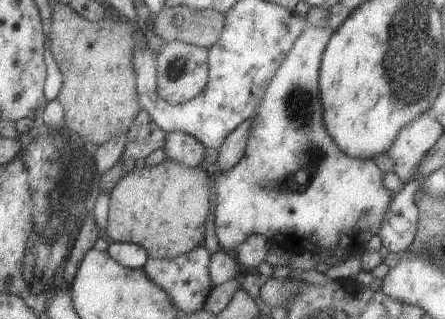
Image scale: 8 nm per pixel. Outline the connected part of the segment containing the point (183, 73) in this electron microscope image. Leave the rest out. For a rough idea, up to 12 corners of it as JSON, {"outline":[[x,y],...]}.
{"outline":[[167,41],[156,93],[177,105],[207,85],[208,48]]}

